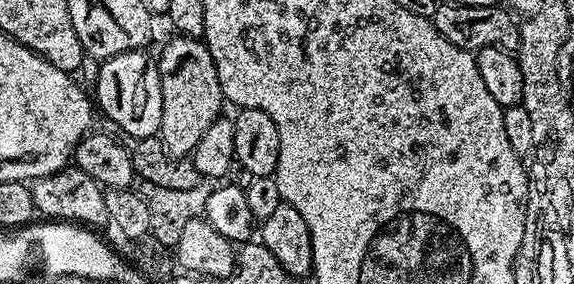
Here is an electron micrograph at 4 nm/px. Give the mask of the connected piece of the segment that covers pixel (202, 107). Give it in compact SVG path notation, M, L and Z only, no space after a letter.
M172 37L172 42L163 46L163 51L157 54L159 75L161 76L161 124L158 137L163 140L163 147L177 158L187 158L194 155L197 140L205 136L209 124L213 124L221 116L219 110L225 106L225 99L221 92L221 84L217 80L217 68L213 64L213 56L209 56L206 42L197 38Z

